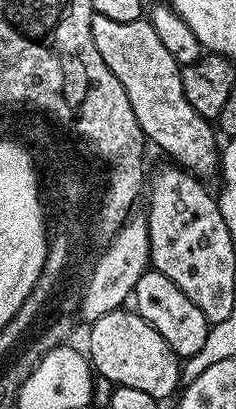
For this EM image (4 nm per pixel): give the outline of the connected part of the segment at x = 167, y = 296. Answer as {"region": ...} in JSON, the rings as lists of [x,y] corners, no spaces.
{"region":[[[155,269],[144,271],[142,277],[138,277],[138,285],[134,285],[131,298],[134,303],[136,299],[136,314],[141,315],[160,334],[162,341],[166,341],[177,357],[187,357],[202,349],[210,326],[208,318],[202,309],[198,309],[198,305],[194,305],[194,301],[190,301],[190,297],[186,297],[186,293],[182,293],[182,289],[178,289],[178,285],[174,285],[174,281],[170,281],[170,277]]]}

